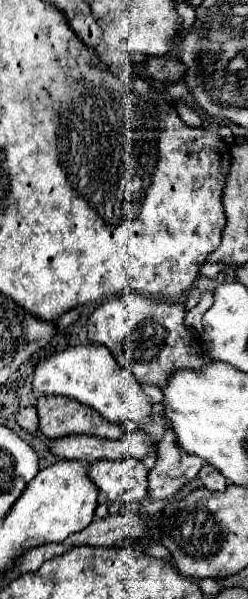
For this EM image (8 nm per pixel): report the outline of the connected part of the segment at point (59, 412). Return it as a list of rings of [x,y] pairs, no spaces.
[[[40,396],[36,410],[40,416],[40,430],[48,440],[70,434],[90,434],[110,440],[124,436],[118,422],[108,422],[96,410],[66,396]]]

